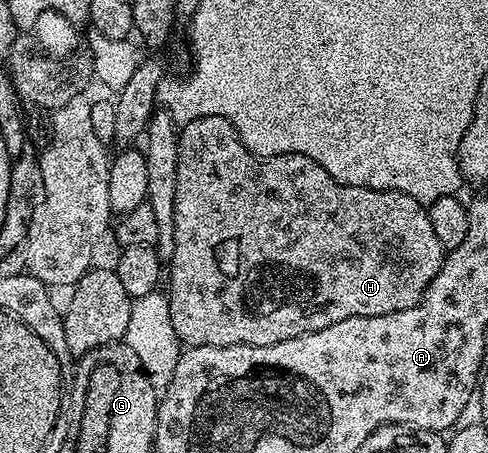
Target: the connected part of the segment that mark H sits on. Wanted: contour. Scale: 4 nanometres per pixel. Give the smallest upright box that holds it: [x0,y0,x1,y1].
[168,116,444,348]

